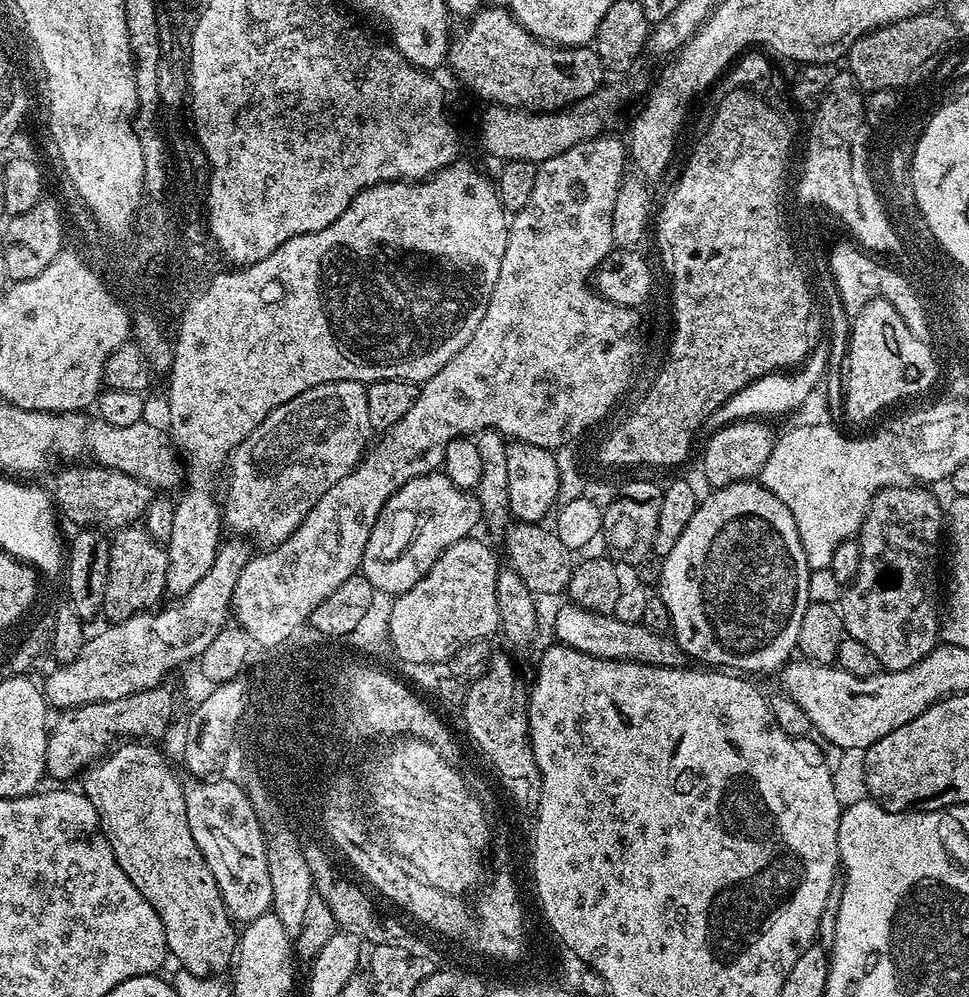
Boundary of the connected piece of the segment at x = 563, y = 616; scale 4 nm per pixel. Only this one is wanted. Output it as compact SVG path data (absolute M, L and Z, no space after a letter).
M575 602L565 603L565 608L556 612L556 637L565 648L573 648L582 654L590 654L594 658L603 660L625 660L635 664L653 664L663 668L682 668L686 664L685 652L678 646L678 642L671 636L662 632L651 632L648 627L641 623L622 622L617 616L607 612L591 612L581 608Z

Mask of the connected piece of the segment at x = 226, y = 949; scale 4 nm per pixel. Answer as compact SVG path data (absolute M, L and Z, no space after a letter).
M124 742L113 747L83 777L82 791L98 810L100 827L108 837L118 866L122 866L126 878L134 882L146 902L150 902L159 914L169 953L180 959L179 967L190 974L215 977L218 972L227 973L233 967L238 951L238 928L224 904L218 882L205 862L202 850L198 850L198 842L194 842L192 823L186 812L185 785L180 785L175 770L156 747L152 742Z

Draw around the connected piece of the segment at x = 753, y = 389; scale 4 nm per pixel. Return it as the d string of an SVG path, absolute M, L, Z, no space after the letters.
M819 345L810 353L805 364L791 372L772 373L756 379L754 383L747 384L736 395L732 395L714 414L710 414L703 423L701 431L705 435L712 435L730 423L740 419L772 418L768 416L788 416L797 409L808 394L818 385L827 373L829 347Z

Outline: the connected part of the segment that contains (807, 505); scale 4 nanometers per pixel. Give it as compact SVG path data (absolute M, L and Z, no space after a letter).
M829 423L781 431L776 438L774 454L770 454L770 459L758 477L759 483L773 492L787 506L790 514L794 514L794 522L802 538L802 550L806 554L808 567L812 570L831 569L834 550L838 550L842 542L853 539L859 533L872 499L883 488L891 488L902 480L902 464L897 449L896 452L892 449L890 441L883 440L880 436L872 436L869 440L851 440L834 427Z

